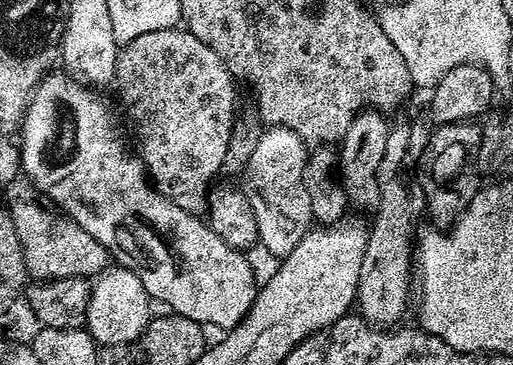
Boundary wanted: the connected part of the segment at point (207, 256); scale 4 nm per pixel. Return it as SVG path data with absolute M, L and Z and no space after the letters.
M50 72L43 82L45 109L30 107L25 111L19 130L24 176L29 176L34 187L46 193L64 216L79 223L87 235L103 243L118 266L139 275L147 295L154 302L162 301L169 308L166 310L197 321L202 327L218 325L221 331L235 328L253 306L259 290L253 265L245 258L248 256L242 250L227 247L227 243L215 235L208 220L183 211L183 207L164 197L145 172L145 162L125 146L123 138L117 137L117 121L108 103L97 94L100 92L68 72L57 72Z

